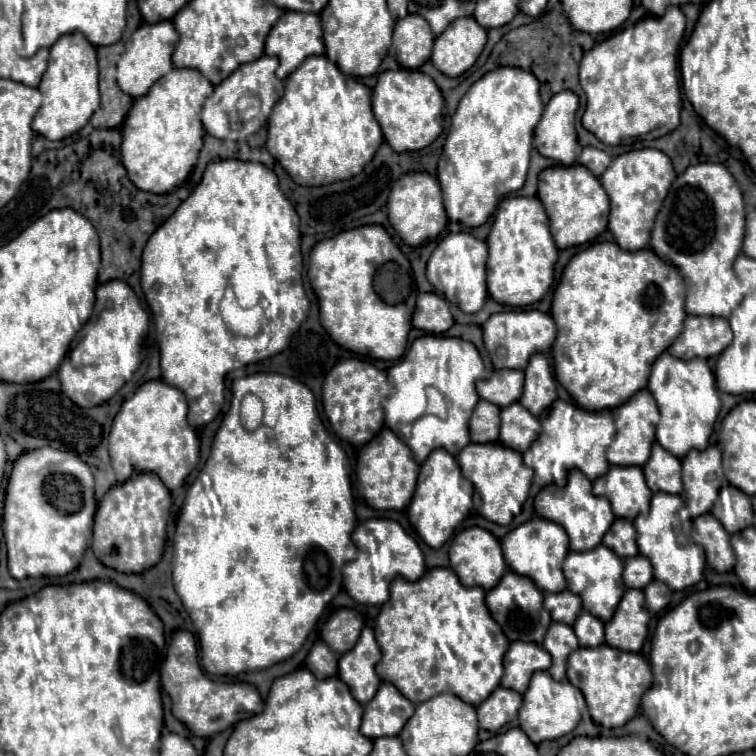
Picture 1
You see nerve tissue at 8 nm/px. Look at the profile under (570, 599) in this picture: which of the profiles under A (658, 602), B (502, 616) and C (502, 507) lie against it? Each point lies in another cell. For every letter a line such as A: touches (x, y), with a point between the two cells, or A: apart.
A: apart
B: touches (546, 608)
C: apart

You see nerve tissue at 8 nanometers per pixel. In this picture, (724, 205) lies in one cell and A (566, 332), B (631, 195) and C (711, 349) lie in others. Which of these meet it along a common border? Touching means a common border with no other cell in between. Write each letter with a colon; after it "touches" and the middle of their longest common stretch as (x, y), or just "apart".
A: touches (678, 273)
B: touches (659, 209)
C: touches (708, 315)

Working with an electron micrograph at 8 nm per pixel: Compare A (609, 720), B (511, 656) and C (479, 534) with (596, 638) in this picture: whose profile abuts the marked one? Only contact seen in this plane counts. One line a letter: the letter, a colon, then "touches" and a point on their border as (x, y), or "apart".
A: touches (592, 646)
B: apart
C: apart

